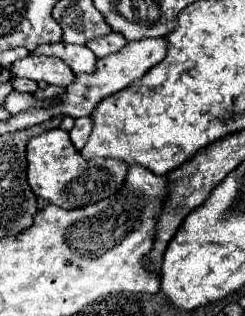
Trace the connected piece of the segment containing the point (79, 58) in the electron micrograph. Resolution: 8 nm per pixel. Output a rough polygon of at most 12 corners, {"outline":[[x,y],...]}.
{"outline":[[39,46],[35,54],[61,58],[75,74],[93,74],[97,56],[87,46]]}

